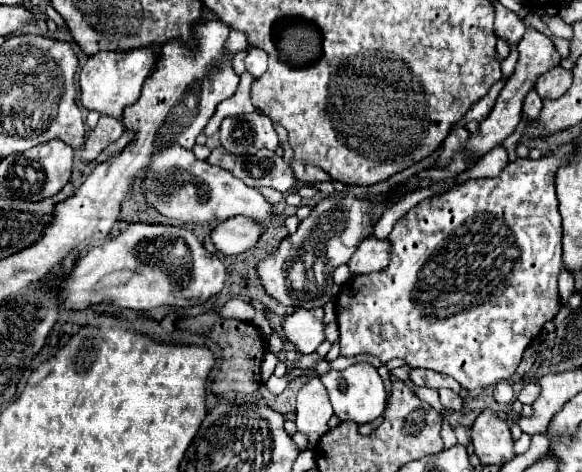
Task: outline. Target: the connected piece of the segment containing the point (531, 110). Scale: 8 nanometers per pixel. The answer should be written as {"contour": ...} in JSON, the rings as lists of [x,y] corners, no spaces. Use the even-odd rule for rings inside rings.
{"contour":[[[531,89],[531,91],[525,95],[525,99],[523,99],[523,113],[525,113],[527,117],[537,119],[537,117],[539,117],[539,113],[541,113],[541,107],[543,107],[541,97],[537,95],[537,91],[535,91],[535,89]]]}

